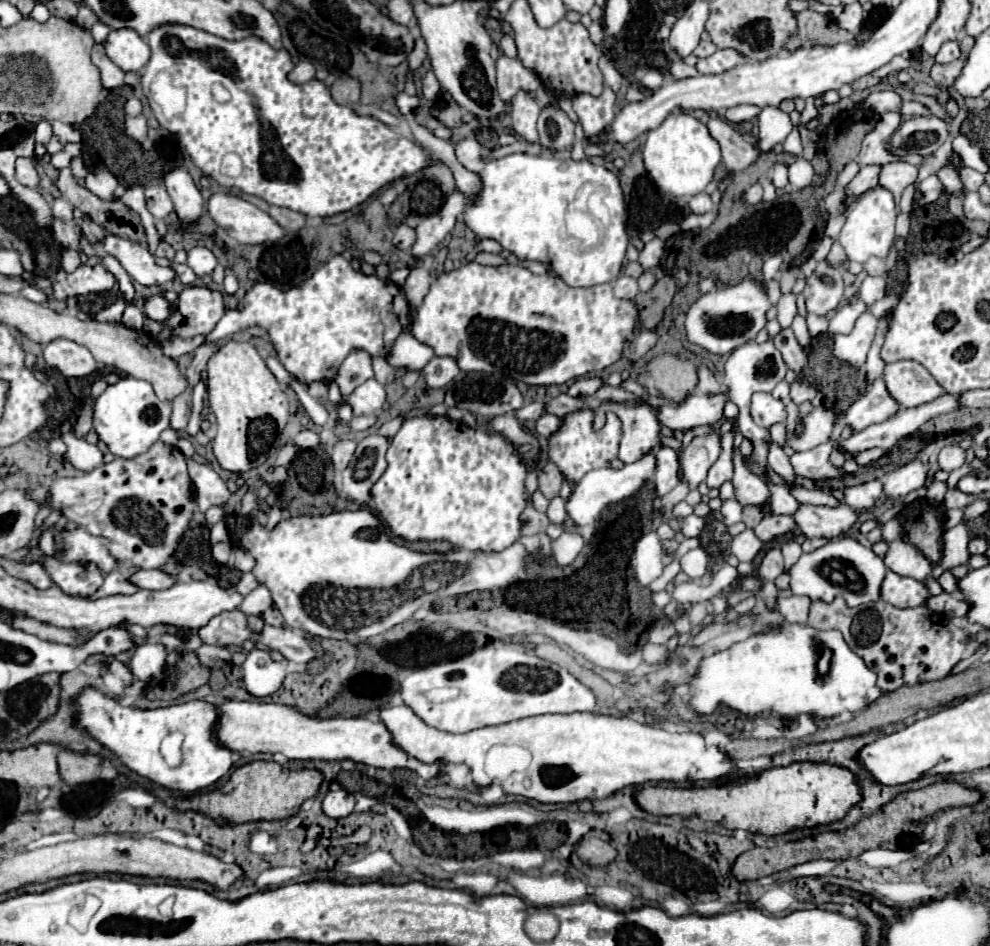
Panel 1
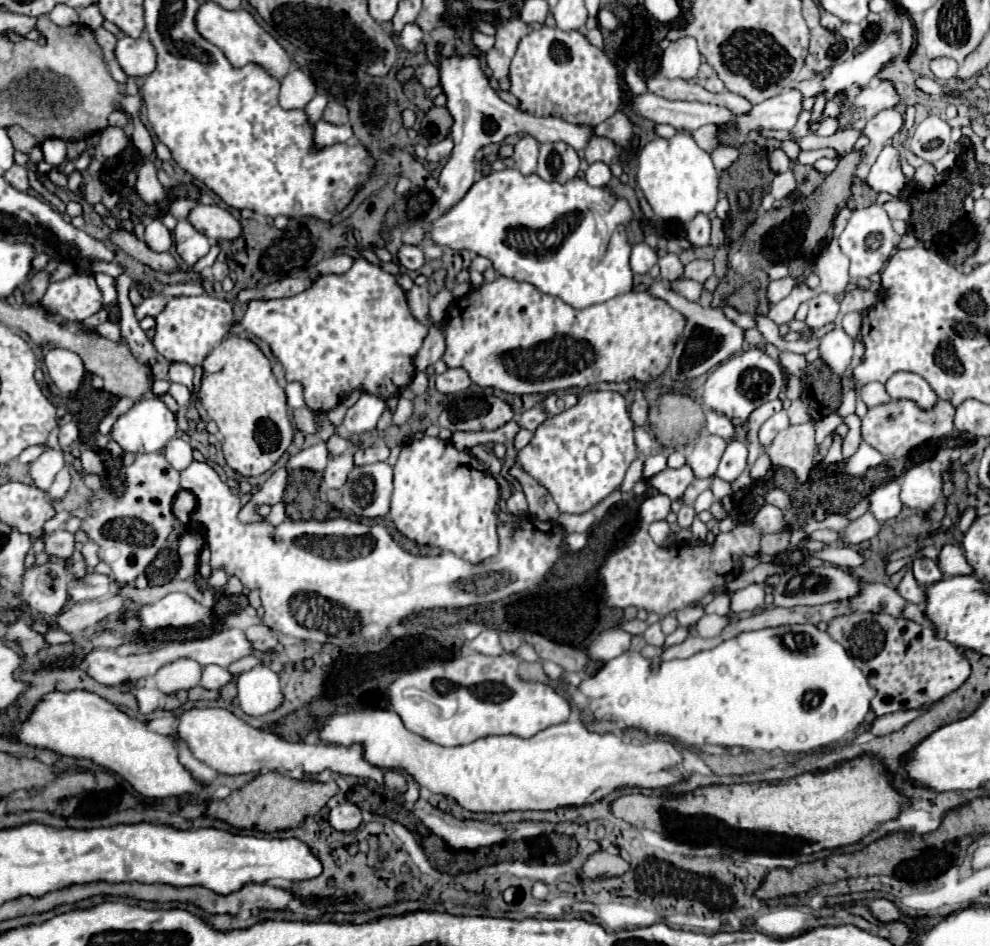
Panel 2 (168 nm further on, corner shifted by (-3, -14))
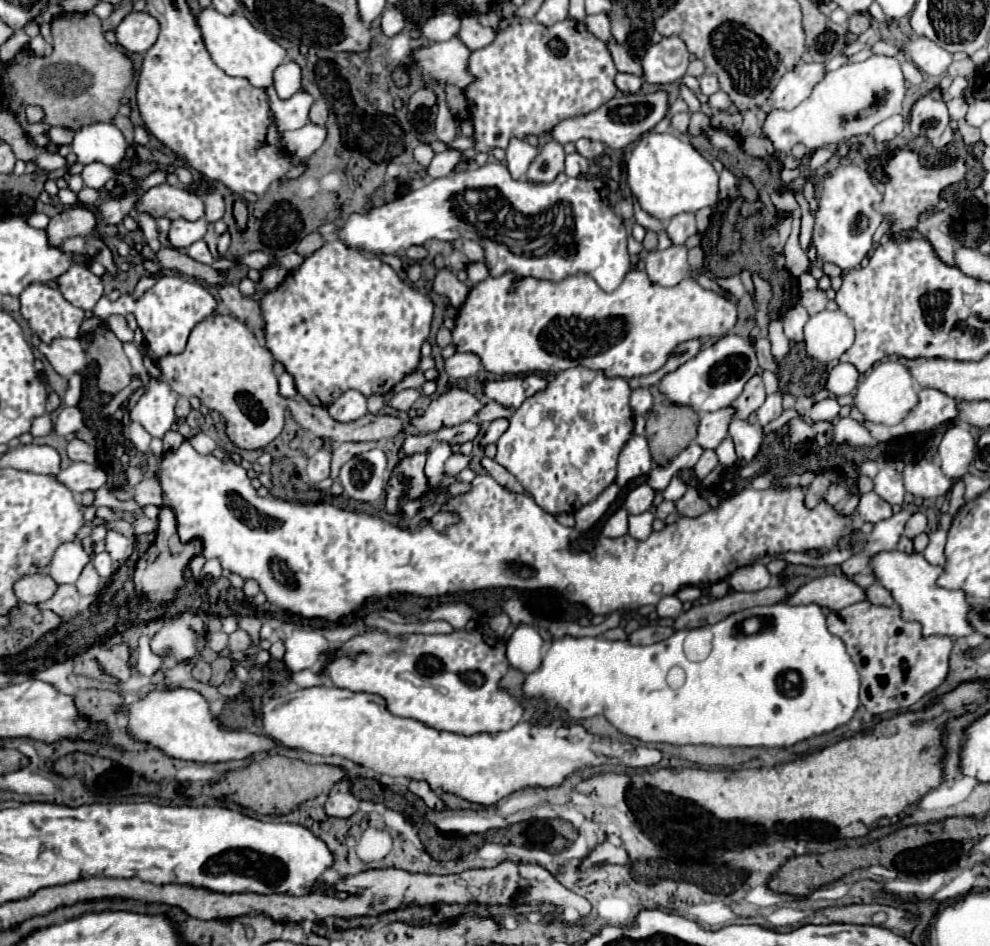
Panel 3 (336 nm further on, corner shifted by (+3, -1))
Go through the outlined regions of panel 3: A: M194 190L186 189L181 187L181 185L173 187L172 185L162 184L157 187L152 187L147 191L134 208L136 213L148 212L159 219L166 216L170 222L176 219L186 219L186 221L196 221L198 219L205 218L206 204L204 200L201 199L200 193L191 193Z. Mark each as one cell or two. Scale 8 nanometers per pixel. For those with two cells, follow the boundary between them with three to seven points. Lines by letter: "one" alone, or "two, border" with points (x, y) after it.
A: one

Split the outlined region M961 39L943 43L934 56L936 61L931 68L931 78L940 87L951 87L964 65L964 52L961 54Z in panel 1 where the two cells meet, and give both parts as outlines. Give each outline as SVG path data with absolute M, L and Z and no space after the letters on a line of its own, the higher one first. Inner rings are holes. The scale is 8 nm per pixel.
M961 39L950 40L943 43L934 56L936 63L946 64L964 58L964 52L961 54Z
M964 58L946 64L935 63L931 68L931 78L940 87L951 87L964 65Z

